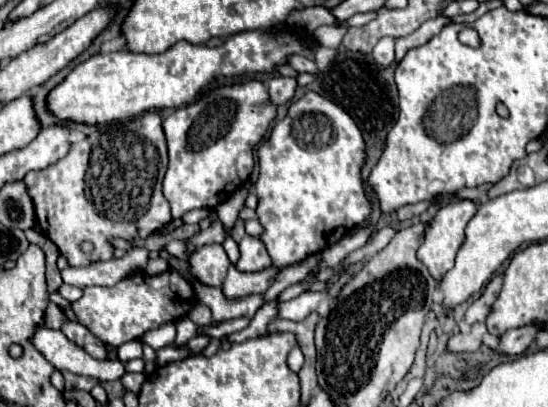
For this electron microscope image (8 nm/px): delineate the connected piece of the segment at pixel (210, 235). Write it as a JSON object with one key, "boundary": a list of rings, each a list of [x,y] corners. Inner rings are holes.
{"boundary":[[[217,218],[217,220],[211,222],[211,226],[205,232],[199,232],[193,238],[189,238],[187,248],[189,248],[189,252],[193,252],[195,248],[199,248],[199,246],[203,246],[207,242],[219,242],[221,244],[221,242],[225,242],[225,238],[229,234],[231,234],[231,230],[227,226],[223,226],[223,222]]]}

